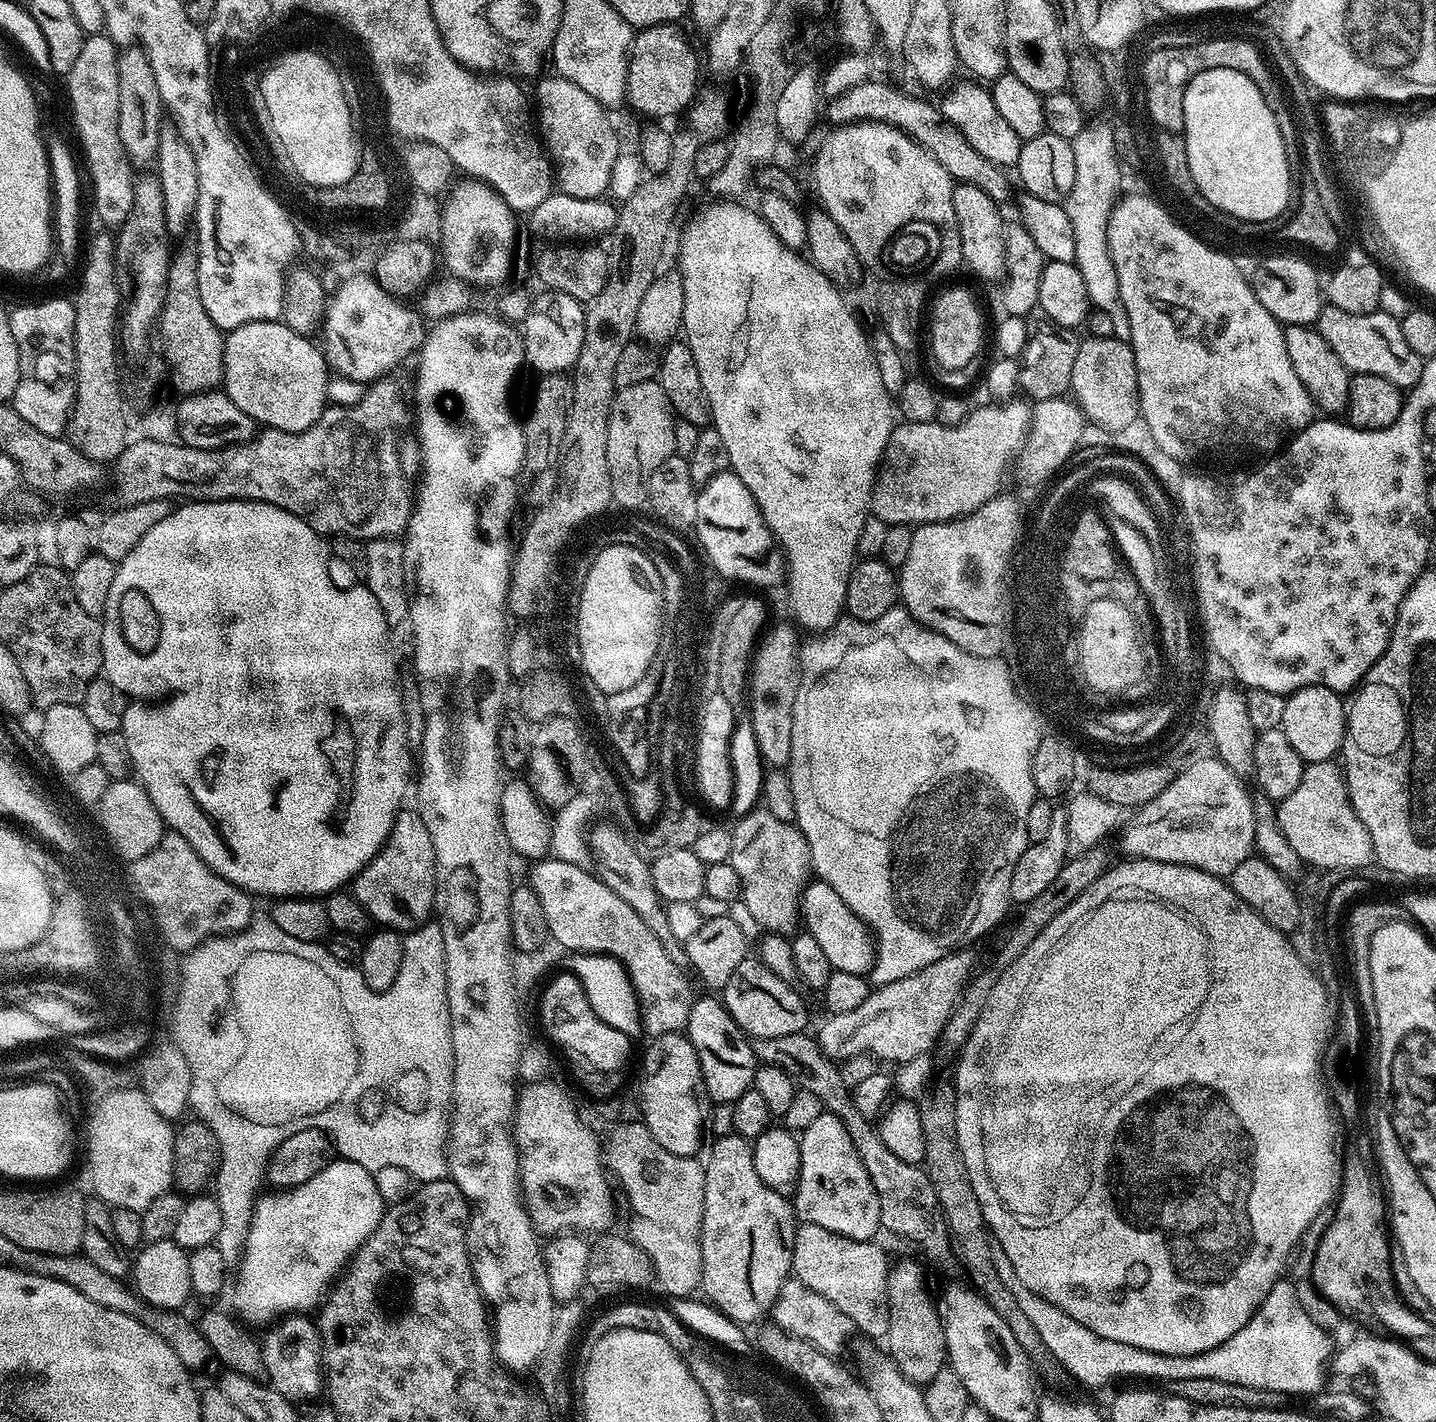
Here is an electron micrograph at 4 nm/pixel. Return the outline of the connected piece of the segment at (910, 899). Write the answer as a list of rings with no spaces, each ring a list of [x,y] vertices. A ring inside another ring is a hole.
[[[903,606],[892,608],[886,614],[882,614],[882,618],[867,622],[857,622],[851,618],[841,618],[819,638],[812,639],[816,640],[810,641],[809,644],[807,641],[800,649],[800,685],[798,686],[797,699],[793,706],[793,728],[790,730],[790,754],[792,758],[786,765],[790,786],[794,790],[794,806],[796,807],[794,823],[808,843],[811,871],[815,875],[817,872],[820,875],[817,877],[823,883],[829,884],[838,894],[838,898],[842,898],[842,902],[846,902],[846,906],[850,906],[850,910],[854,910],[854,914],[858,914],[858,918],[868,925],[874,937],[876,963],[873,964],[870,973],[871,983],[879,986],[881,984],[889,984],[890,982],[898,982],[898,978],[906,978],[910,974],[930,966],[930,962],[938,962],[938,958],[942,958],[948,952],[954,952],[957,948],[967,945],[969,943],[967,940],[976,940],[979,936],[986,935],[1007,914],[1008,908],[1010,909],[1008,898],[1010,894],[1010,878],[1014,874],[1014,866],[1018,862],[1018,858],[1022,858],[1022,854],[1028,849],[1030,843],[1026,834],[1026,814],[1030,814],[1030,806],[1038,799],[1036,783],[1032,777],[1032,759],[1042,739],[1037,733],[1038,726],[1034,723],[1038,716],[1032,713],[1029,708],[1024,708],[1024,704],[1020,704],[1020,700],[1016,700],[1016,696],[1012,696],[1012,684],[1008,684],[1008,675],[1004,672],[1001,664],[974,662],[964,652],[956,652],[956,648],[952,644],[944,644],[944,640],[940,640],[940,636],[932,636],[932,632],[920,632],[920,628],[916,628],[914,618],[908,613],[907,608]],[[992,724],[1010,724],[1011,728],[1004,730],[996,729]]]

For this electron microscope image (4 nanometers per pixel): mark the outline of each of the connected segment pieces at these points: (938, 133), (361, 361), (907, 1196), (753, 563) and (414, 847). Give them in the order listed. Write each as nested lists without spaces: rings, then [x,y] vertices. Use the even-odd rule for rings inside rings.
[[[883,79],[866,81],[832,98],[826,106],[829,125],[839,126],[855,123],[857,120],[879,120],[884,124],[893,124],[920,143],[935,160],[942,162],[944,169],[952,175],[953,181],[978,186],[986,190],[992,200],[1004,202],[1008,196],[1008,180],[1004,177],[1007,175],[982,154],[978,154],[978,150],[974,150],[974,146],[970,146],[955,126],[941,115],[935,103],[931,104],[920,96],[911,96],[908,92],[899,92],[894,85],[888,83]]]
[[[356,276],[342,286],[342,290],[332,306],[330,316],[324,319],[322,351],[330,368],[338,366],[339,372],[337,373],[341,377],[359,384],[372,384],[389,375],[388,372],[404,361],[411,353],[413,355],[423,344],[425,335],[426,324],[417,309],[411,305],[391,300],[390,297],[385,296],[384,292],[381,292],[374,282],[370,282],[364,276]]]
[[[807,1031],[786,1034],[782,1038],[766,1038],[756,1040],[754,1051],[757,1061],[778,1066],[787,1072],[803,1091],[814,1094],[818,1098],[821,1109],[833,1112],[846,1126],[846,1134],[850,1134],[850,1142],[854,1142],[854,1150],[860,1152],[862,1162],[866,1166],[866,1174],[870,1174],[870,1182],[874,1182],[874,1190],[878,1194],[880,1207],[880,1226],[886,1233],[897,1236],[900,1240],[909,1240],[916,1248],[921,1248],[942,1271],[948,1272],[957,1267],[956,1255],[952,1253],[952,1237],[948,1234],[948,1220],[944,1216],[942,1206],[938,1202],[938,1194],[934,1194],[934,1186],[928,1173],[919,1164],[902,1162],[902,1158],[890,1154],[880,1140],[877,1125],[862,1114],[852,1101],[850,1086],[842,1082],[840,1064],[830,1059],[815,1039],[808,1037]]]
[[[730,470],[723,472],[722,474],[718,474],[716,477],[709,482],[709,484],[703,485],[699,489],[698,495],[695,497],[694,500],[694,508],[696,504],[696,536],[698,539],[700,539],[700,544],[702,547],[704,547],[704,552],[706,555],[708,555],[708,560],[710,563],[713,564],[714,567],[716,567],[716,572],[720,576],[725,576],[726,579],[732,580],[735,578],[736,575],[740,576],[741,580],[744,582],[750,582],[752,584],[757,584],[758,587],[764,588],[767,586],[767,584],[776,584],[779,582],[781,583],[782,576],[780,573],[780,576],[776,572],[760,572],[760,567],[764,564],[764,559],[768,556],[768,551],[771,550],[771,548],[774,548],[774,537],[772,535],[771,530],[768,528],[768,524],[764,520],[764,515],[760,513],[760,508],[756,504],[756,499],[752,497],[750,494],[750,490],[746,490],[746,486],[744,485],[741,480],[739,480],[734,473],[732,473]]]
[[[419,812],[396,813],[387,842],[356,877],[354,895],[369,917],[380,923],[377,925],[393,932],[407,934],[429,923],[436,902],[436,855],[434,842],[430,842],[426,822],[422,822]]]

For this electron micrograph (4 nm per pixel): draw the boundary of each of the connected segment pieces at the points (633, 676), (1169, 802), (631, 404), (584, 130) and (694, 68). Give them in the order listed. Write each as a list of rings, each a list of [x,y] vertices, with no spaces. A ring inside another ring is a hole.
[[[625,542],[602,549],[594,558],[590,570],[584,574],[580,605],[577,612],[577,638],[581,647],[582,672],[589,676],[598,690],[605,694],[630,690],[634,682],[646,674],[650,662],[659,650],[664,624],[662,578],[643,547]]]
[[[1213,758],[1208,762],[1202,762],[1201,760],[1192,760],[1188,762],[1188,765],[1177,774],[1176,777],[1171,781],[1170,779],[1165,783],[1164,788],[1159,792],[1159,794],[1151,800],[1149,804],[1143,804],[1141,808],[1135,809],[1132,821],[1125,823],[1122,828],[1122,833],[1124,832],[1124,837],[1121,838],[1120,844],[1124,847],[1124,856],[1128,858],[1139,858],[1142,860],[1157,860],[1158,862],[1166,862],[1167,864],[1185,864],[1191,868],[1197,868],[1203,872],[1209,872],[1215,876],[1221,878],[1231,877],[1231,874],[1235,868],[1238,867],[1243,860],[1249,859],[1254,852],[1254,826],[1256,825],[1256,816],[1253,813],[1253,799],[1250,797],[1250,792],[1243,788],[1245,786],[1242,780],[1235,775],[1221,761],[1220,759]]]
[[[648,379],[617,391],[612,400],[606,430],[606,466],[608,467],[607,476],[615,482],[616,495],[620,501],[630,504],[639,503],[642,481],[648,476],[648,472],[653,472],[658,466],[662,466],[662,462],[666,462],[666,458],[676,455],[676,439],[674,438],[676,422],[677,417],[673,413],[659,380]]]
[[[551,75],[535,81],[534,104],[538,109],[538,132],[554,165],[555,183],[559,191],[574,198],[601,199],[609,191],[619,140],[610,130],[607,111],[597,100],[590,98],[582,86],[574,86],[574,82],[564,76]]]
[[[656,24],[641,29],[632,41],[628,58],[629,105],[641,115],[662,119],[683,113],[699,87],[698,58],[674,24]],[[660,116],[660,117],[656,117]]]

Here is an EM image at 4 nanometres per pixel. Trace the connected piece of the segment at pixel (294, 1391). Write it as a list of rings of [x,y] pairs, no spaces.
[[[304,1314],[285,1316],[267,1329],[268,1337],[262,1340],[267,1383],[293,1402],[312,1400],[326,1388],[320,1330],[308,1319]]]

